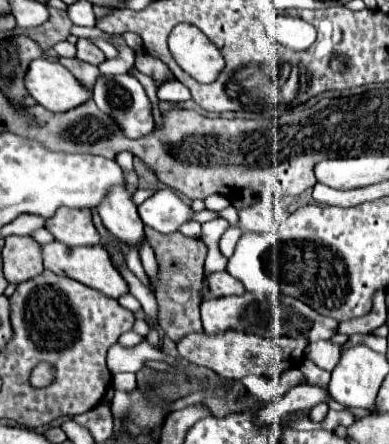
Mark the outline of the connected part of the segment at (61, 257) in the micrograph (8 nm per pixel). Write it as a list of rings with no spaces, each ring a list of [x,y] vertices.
[[[49,242],[49,244],[43,244],[41,246],[41,254],[43,254],[43,266],[55,274],[61,274],[61,276],[67,276],[67,278],[73,278],[81,284],[87,284],[89,288],[95,288],[99,292],[103,292],[105,296],[109,298],[119,298],[121,294],[129,292],[129,286],[127,282],[123,280],[123,276],[115,270],[115,266],[111,264],[111,258],[109,258],[109,252],[103,250],[101,244],[97,246],[67,246],[63,242]]]

